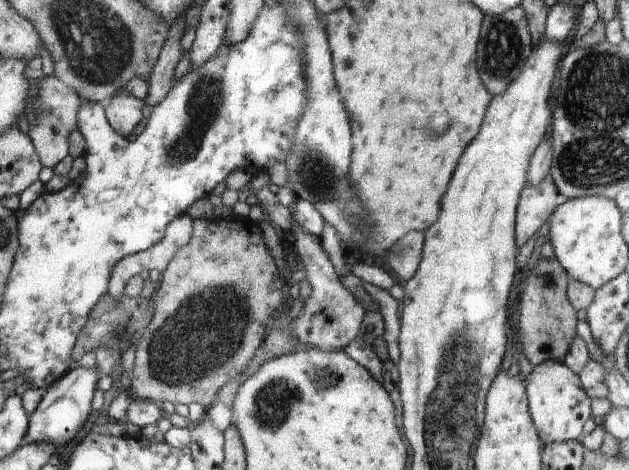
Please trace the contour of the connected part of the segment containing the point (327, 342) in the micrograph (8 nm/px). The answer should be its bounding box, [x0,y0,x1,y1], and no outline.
[291,221,365,352]

